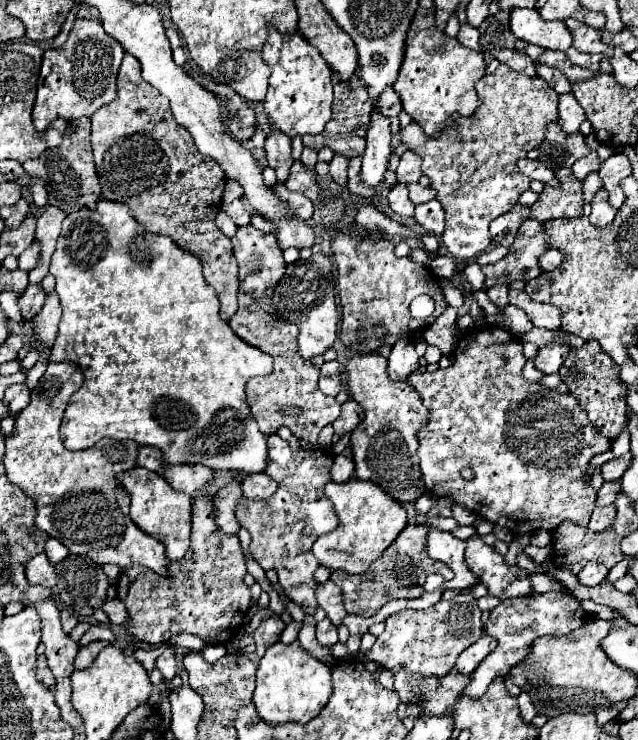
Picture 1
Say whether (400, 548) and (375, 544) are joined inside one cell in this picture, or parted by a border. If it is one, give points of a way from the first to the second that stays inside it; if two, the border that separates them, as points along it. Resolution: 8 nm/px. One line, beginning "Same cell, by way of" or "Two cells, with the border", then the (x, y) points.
Two cells, with the border (332, 572), (341, 570), (350, 574), (365, 573), (408, 524)

